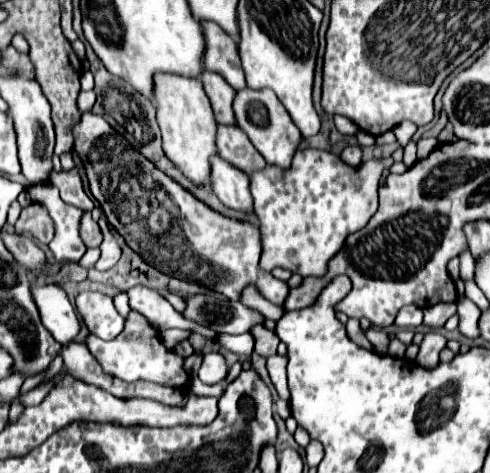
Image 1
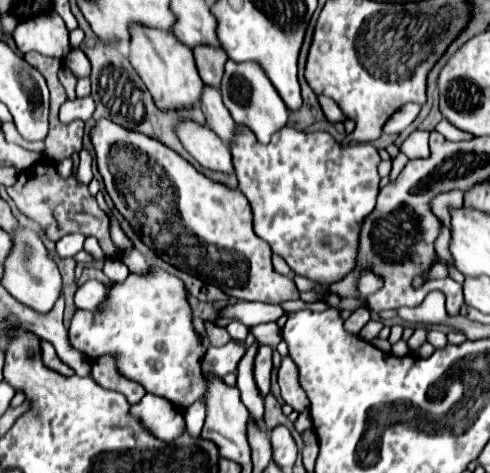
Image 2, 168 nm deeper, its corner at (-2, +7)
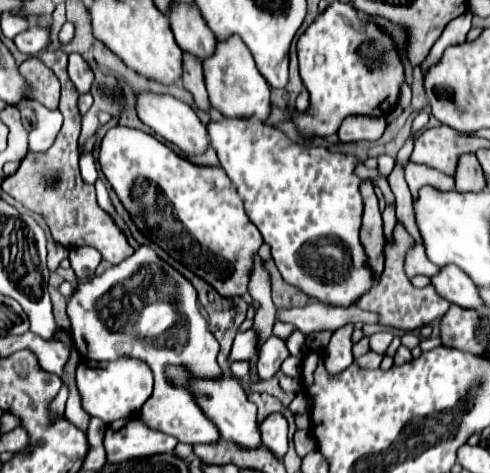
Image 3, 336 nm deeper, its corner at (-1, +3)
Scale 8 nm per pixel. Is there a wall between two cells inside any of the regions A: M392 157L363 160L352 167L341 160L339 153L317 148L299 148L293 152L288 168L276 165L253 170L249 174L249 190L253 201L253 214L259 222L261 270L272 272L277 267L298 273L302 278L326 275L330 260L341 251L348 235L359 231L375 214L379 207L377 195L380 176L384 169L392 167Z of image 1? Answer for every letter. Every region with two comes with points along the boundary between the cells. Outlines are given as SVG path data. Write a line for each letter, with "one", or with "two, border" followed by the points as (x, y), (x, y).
A: one

